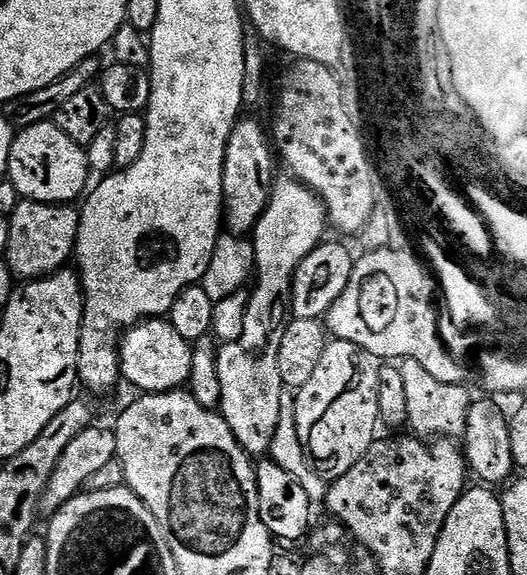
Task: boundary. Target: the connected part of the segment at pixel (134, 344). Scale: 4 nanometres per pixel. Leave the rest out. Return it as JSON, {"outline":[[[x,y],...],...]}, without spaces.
{"outline":[[[145,319],[123,334],[118,346],[120,351],[120,375],[141,394],[168,393],[171,389],[187,386],[192,362],[192,345],[178,331],[174,331],[167,319]]]}

